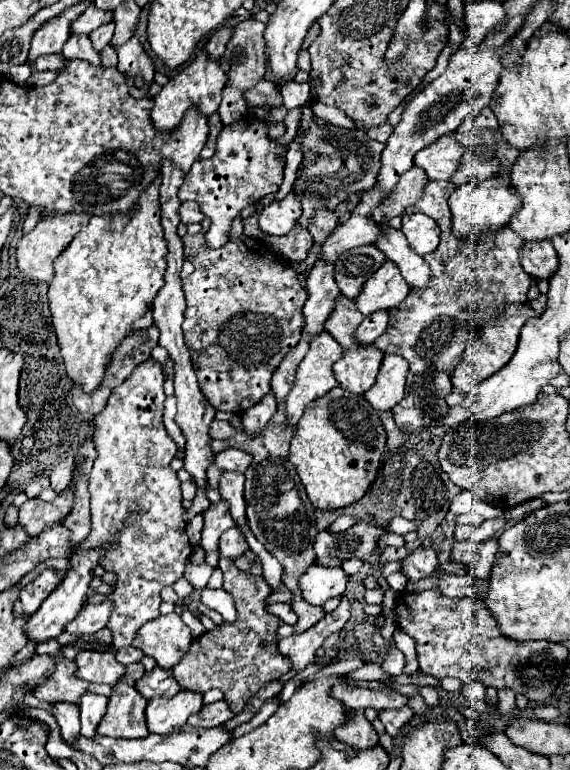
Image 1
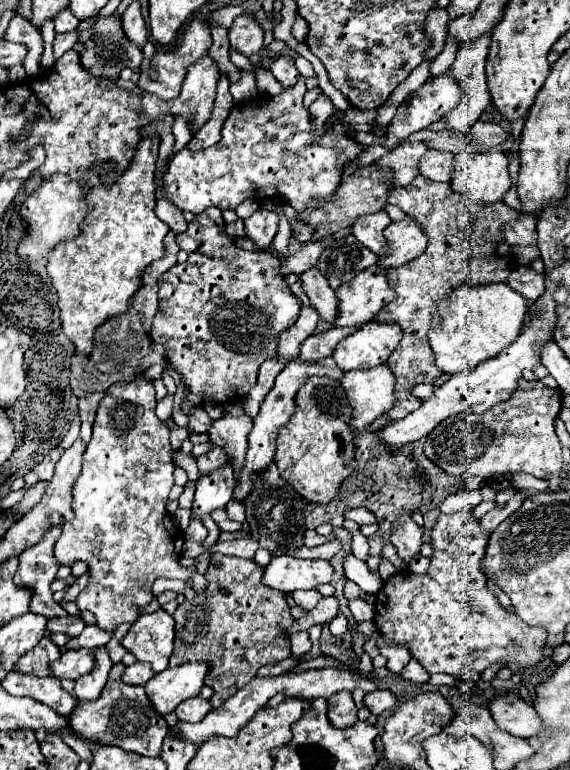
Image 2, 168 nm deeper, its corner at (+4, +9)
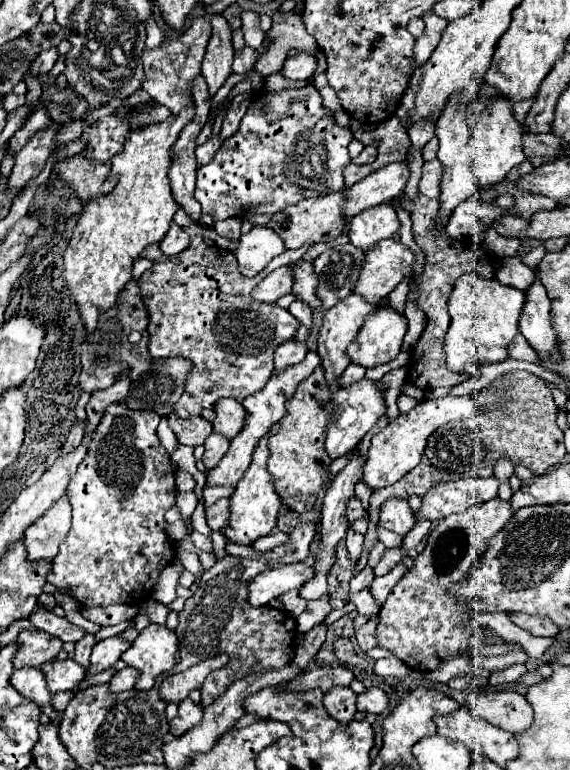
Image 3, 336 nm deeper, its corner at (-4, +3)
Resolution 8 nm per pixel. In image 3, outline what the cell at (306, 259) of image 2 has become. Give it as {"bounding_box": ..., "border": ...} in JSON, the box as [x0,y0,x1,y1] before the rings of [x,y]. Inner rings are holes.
{"bounding_box":[253,267,293,303],"border":[[[281,267],[269,273],[259,281],[259,285],[253,289],[253,299],[261,303],[277,303],[283,295],[291,293],[293,285],[293,267]]]}

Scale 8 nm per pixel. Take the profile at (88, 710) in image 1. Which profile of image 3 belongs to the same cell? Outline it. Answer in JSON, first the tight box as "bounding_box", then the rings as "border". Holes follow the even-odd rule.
{"bounding_box":[89,635,131,675],"border":[[[115,635],[115,637],[109,637],[109,639],[99,641],[93,647],[93,653],[91,653],[91,669],[89,669],[89,675],[101,673],[101,671],[109,669],[111,665],[115,665],[119,661],[119,657],[129,647],[131,647],[131,643],[127,639],[123,639],[121,635]]]}

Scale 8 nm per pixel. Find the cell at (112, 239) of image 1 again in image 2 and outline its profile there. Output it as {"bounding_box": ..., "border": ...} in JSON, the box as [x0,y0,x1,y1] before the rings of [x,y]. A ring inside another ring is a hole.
{"bounding_box":[47,137,169,355],"border":[[[147,137],[139,143],[137,153],[133,157],[133,163],[125,171],[125,175],[113,185],[113,187],[93,187],[87,199],[89,213],[85,215],[79,235],[73,241],[59,243],[47,263],[47,273],[53,281],[53,287],[59,295],[59,319],[61,329],[67,335],[67,339],[75,345],[77,355],[89,355],[93,349],[93,335],[105,319],[111,319],[113,315],[123,315],[123,311],[129,311],[129,303],[133,295],[141,289],[141,271],[149,267],[155,259],[161,259],[163,255],[163,239],[169,231],[169,227],[155,215],[155,167],[157,167],[157,153],[159,153],[159,139]]]}

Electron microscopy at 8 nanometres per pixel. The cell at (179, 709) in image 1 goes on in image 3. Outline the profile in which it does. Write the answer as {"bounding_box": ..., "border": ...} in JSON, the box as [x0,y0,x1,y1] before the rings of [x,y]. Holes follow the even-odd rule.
{"bounding_box":[159,657,229,703],"border":[[[209,657],[209,661],[201,661],[201,665],[193,665],[181,673],[165,677],[161,683],[161,689],[159,689],[161,699],[165,699],[167,703],[171,703],[171,701],[181,703],[183,699],[189,697],[189,693],[193,689],[201,689],[205,677],[211,671],[225,667],[227,661],[229,661],[229,657]]]}

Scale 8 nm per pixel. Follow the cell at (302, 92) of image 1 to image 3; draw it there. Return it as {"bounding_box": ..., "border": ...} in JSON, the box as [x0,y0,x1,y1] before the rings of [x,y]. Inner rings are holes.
{"bounding_box":[283,53,317,81],"border":[[[295,53],[295,55],[289,55],[285,59],[285,65],[283,65],[283,77],[287,79],[293,79],[293,81],[307,81],[313,77],[315,73],[315,67],[317,67],[317,59],[309,53]]]}

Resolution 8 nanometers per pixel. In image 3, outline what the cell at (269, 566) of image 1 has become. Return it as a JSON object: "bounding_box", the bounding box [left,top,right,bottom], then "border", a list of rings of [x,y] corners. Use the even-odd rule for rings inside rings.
{"bounding_box":[211,399,247,439],"border":[[[221,399],[221,401],[217,401],[217,405],[213,405],[213,409],[217,413],[215,421],[211,423],[213,431],[225,435],[227,439],[235,437],[241,431],[245,417],[247,417],[243,405],[233,399]]]}

